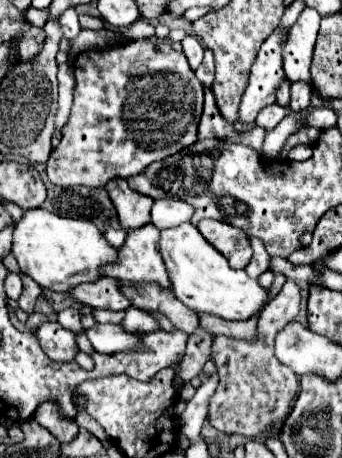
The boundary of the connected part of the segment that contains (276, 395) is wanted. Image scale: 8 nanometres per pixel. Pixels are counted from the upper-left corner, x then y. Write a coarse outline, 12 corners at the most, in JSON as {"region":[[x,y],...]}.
{"region":[[288,280],[254,340],[216,336],[210,424],[278,436],[298,394],[274,338],[298,316]]}

